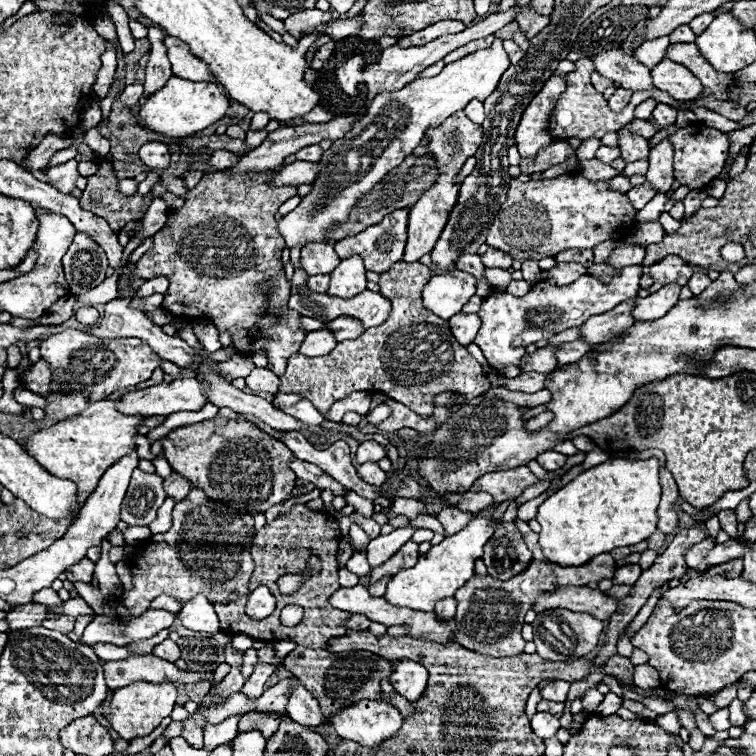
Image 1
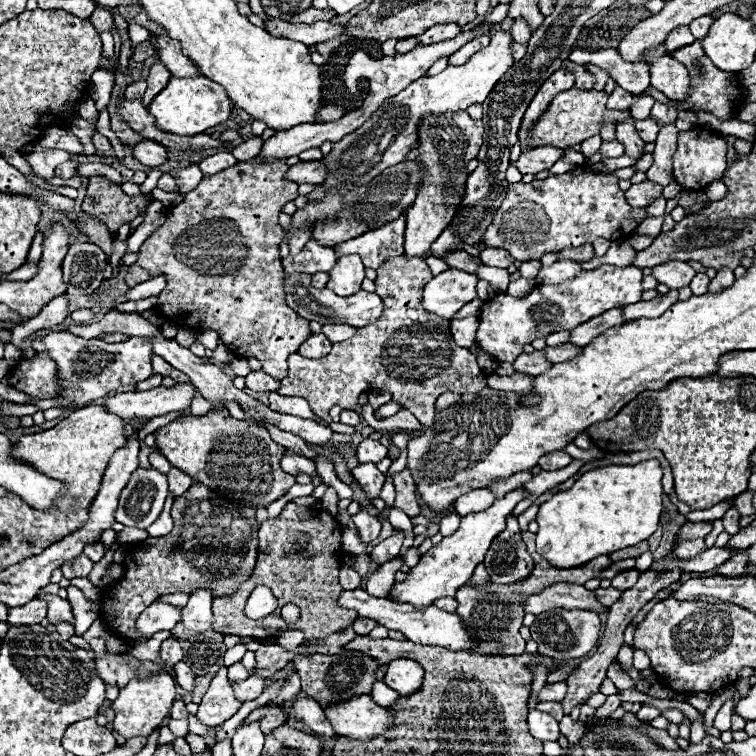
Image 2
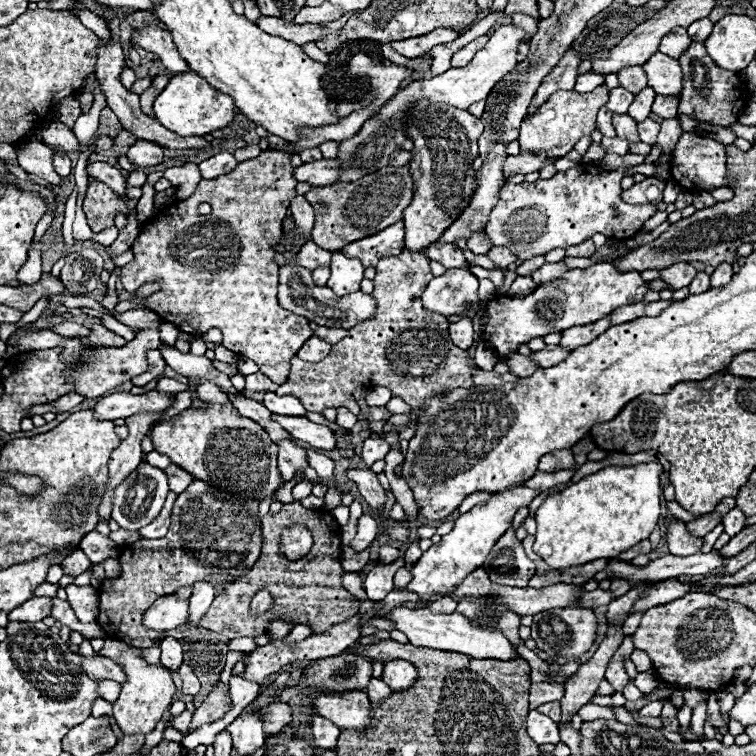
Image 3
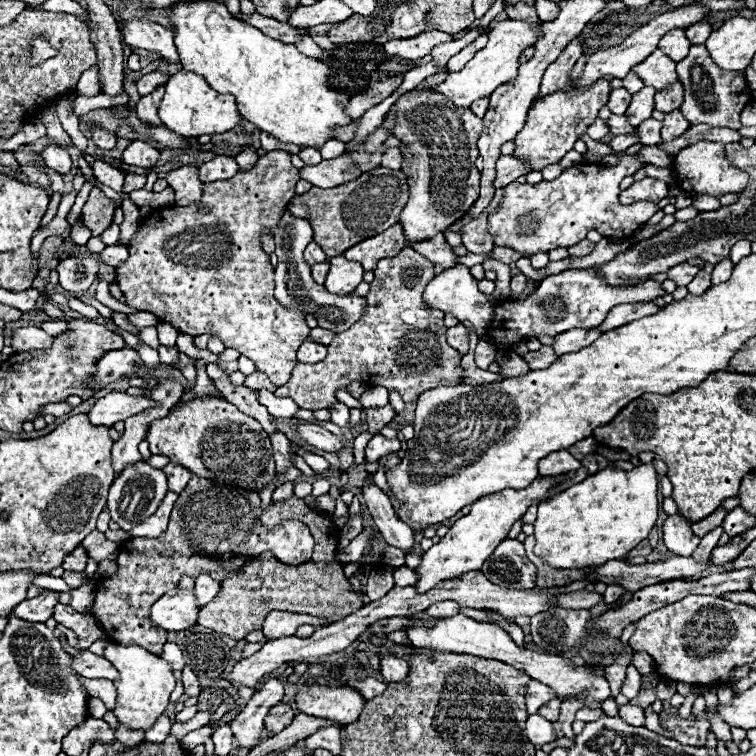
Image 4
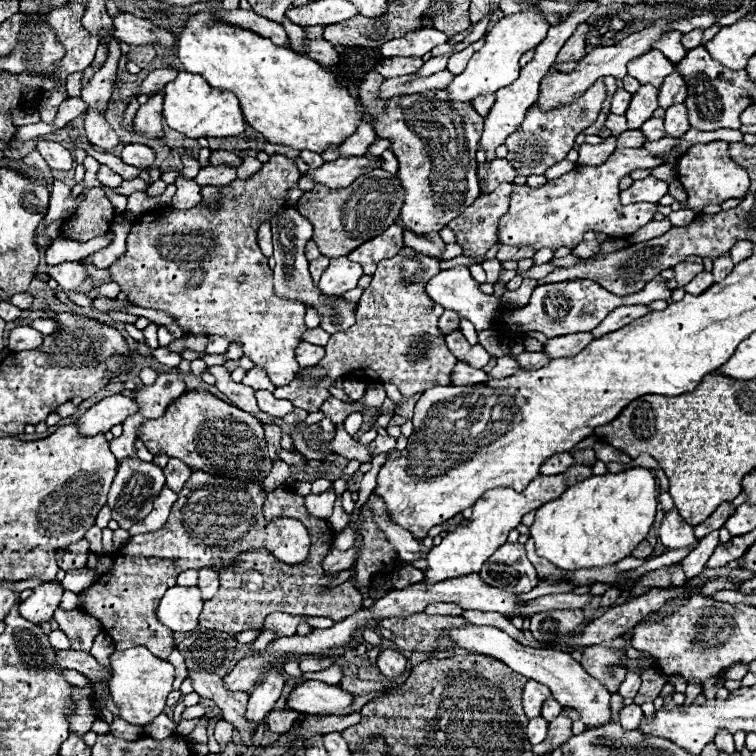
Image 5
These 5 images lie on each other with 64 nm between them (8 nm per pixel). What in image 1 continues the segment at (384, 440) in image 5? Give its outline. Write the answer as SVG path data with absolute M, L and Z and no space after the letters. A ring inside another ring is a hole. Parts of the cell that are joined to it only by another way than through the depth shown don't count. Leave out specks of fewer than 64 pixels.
M374 440L360 442L358 452L356 452L356 460L360 464L364 464L364 462L380 462L382 458L386 458L386 450L378 442L374 442Z

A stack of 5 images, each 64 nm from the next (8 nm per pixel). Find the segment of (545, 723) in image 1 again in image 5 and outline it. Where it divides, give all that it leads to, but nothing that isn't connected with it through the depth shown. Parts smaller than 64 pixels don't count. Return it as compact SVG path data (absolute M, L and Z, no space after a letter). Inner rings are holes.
M532 718L528 722L528 728L526 728L526 734L528 734L528 740L530 744L540 744L544 742L546 734L548 734L548 722L544 718Z

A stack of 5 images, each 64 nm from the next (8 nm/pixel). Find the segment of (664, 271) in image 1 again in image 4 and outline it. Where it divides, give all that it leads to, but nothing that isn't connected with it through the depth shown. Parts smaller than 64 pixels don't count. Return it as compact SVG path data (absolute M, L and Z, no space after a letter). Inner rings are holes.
M688 262L680 264L680 266L674 266L672 270L668 270L668 278L674 280L678 286L686 286L688 282L692 282L692 278L700 272L698 266L692 266Z

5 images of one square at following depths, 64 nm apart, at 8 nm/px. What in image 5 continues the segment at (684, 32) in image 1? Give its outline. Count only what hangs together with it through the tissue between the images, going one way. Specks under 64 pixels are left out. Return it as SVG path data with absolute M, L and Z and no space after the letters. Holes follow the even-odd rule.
M676 30L666 32L656 40L656 50L660 50L670 62L678 64L686 56L686 50L680 44L680 38L682 38L682 34Z

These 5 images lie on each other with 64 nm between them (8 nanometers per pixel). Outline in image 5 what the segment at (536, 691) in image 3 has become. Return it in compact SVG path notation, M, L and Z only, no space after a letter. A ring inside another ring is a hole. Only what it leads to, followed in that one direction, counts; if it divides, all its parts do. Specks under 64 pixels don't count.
M528 680L522 692L522 706L524 706L524 714L530 718L540 716L540 706L544 704L544 700L550 696L550 690L544 684L538 684L536 680Z

